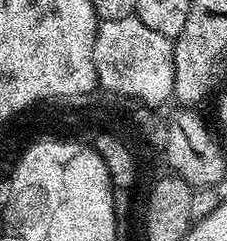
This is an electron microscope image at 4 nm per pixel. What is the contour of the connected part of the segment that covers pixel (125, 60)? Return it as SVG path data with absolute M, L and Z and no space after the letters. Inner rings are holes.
M136 18L101 22L95 36L95 66L97 81L102 91L110 90L123 98L161 108L174 97L175 56L174 39L147 28Z

